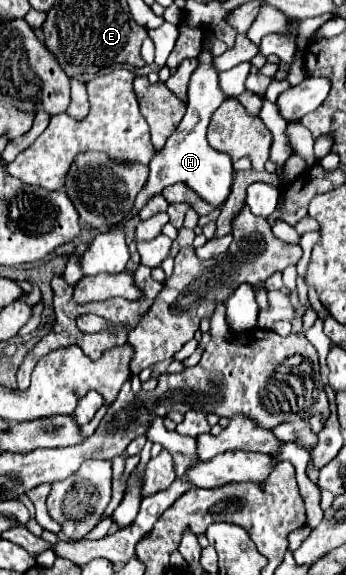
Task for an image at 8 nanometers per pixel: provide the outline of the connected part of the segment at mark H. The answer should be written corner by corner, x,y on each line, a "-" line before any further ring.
207,31
207,37
203,39
203,49
197,57
199,65
191,75
189,81
189,91
187,91
187,113
183,117
183,121
179,123
179,127
175,129
175,133
167,139
167,145
163,147
163,151
159,151
153,159
151,159
151,175
147,179
147,185
141,189
139,197
135,199
135,209
131,211
129,217
137,215
141,211
141,207
157,193
161,193
165,187
175,185
175,183
185,183
189,185
201,199
205,199
207,203
211,203
213,207
221,207
227,197
231,195
231,187
235,181
235,171
233,171
233,161
229,155
215,151
207,139
207,125
211,115
217,111
217,107
227,99
227,95
219,89
217,85
217,69
215,69
215,55
211,53
213,41
215,41
215,33

